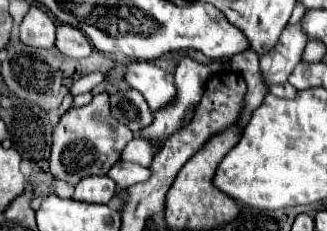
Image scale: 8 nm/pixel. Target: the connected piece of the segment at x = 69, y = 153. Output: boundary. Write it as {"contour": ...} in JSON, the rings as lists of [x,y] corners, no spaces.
{"contour":[[[98,93],[84,107],[70,107],[60,123],[52,131],[52,155],[50,155],[50,173],[56,179],[62,179],[70,185],[78,185],[84,177],[106,175],[112,165],[120,159],[120,151],[134,137],[124,123],[112,119],[110,113],[110,95]]]}

